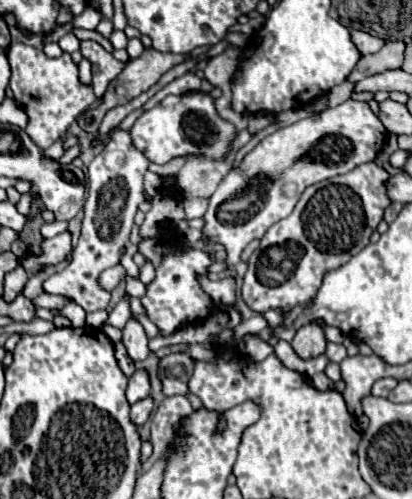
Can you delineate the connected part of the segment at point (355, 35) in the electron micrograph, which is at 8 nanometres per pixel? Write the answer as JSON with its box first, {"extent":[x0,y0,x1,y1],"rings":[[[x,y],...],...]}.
{"extent":[351,30,385,54],"rings":[[[351,30],[351,40],[355,42],[357,50],[361,54],[373,54],[373,52],[379,52],[381,46],[385,44],[381,38],[375,38],[367,32],[359,32],[359,30]]]}

